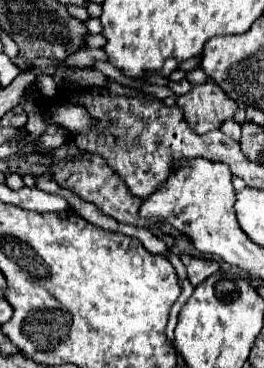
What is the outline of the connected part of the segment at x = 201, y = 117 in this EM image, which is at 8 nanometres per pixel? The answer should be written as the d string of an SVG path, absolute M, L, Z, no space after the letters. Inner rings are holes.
M213 82L197 84L187 94L177 96L177 106L185 110L185 122L197 134L219 130L227 118L237 112L237 102Z

